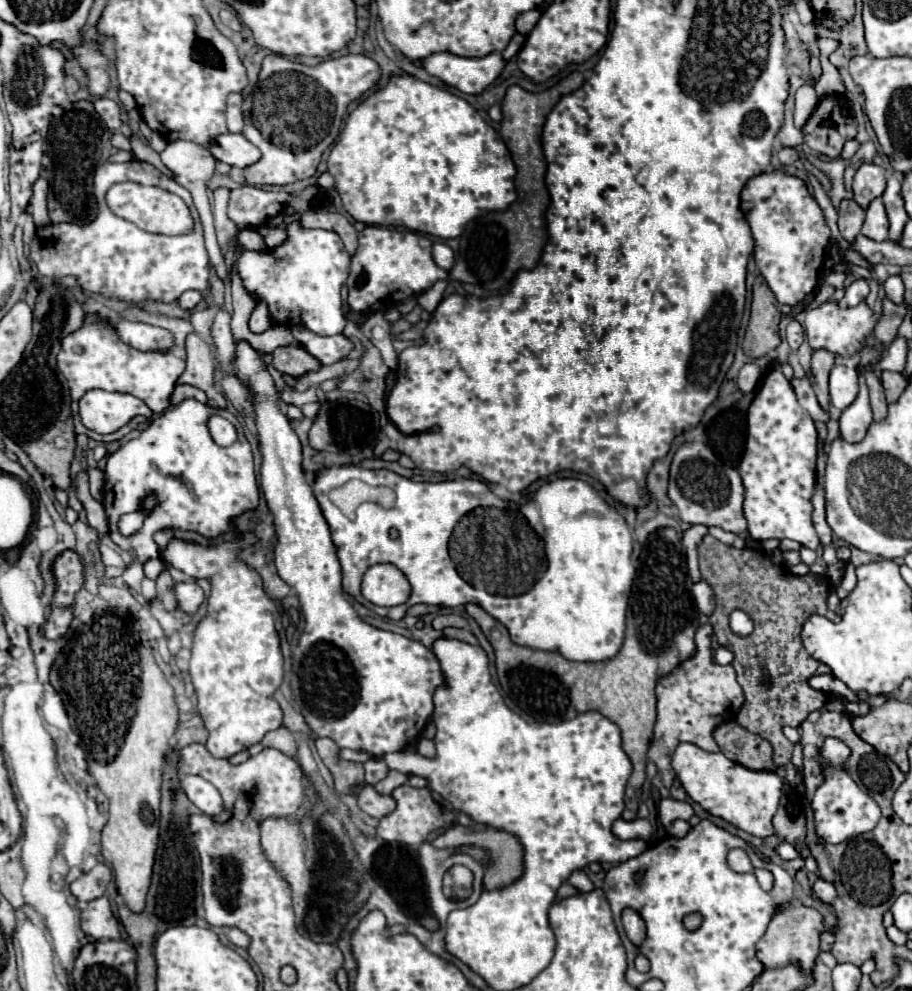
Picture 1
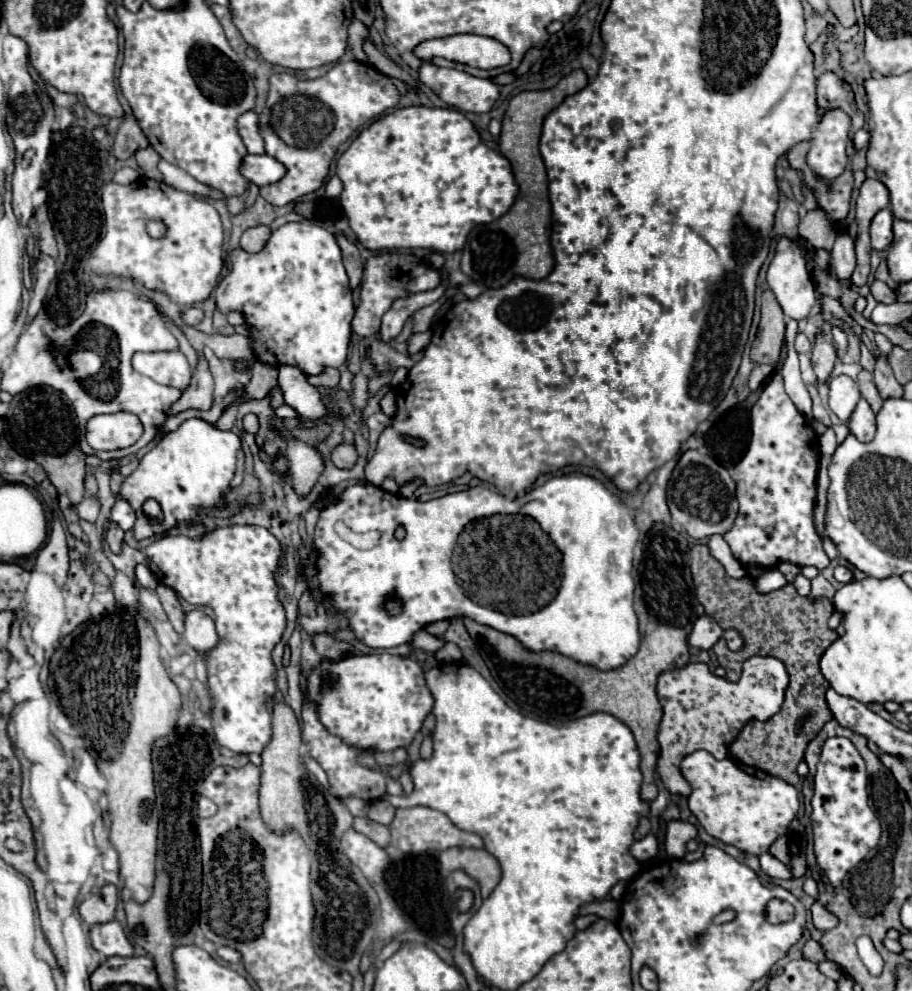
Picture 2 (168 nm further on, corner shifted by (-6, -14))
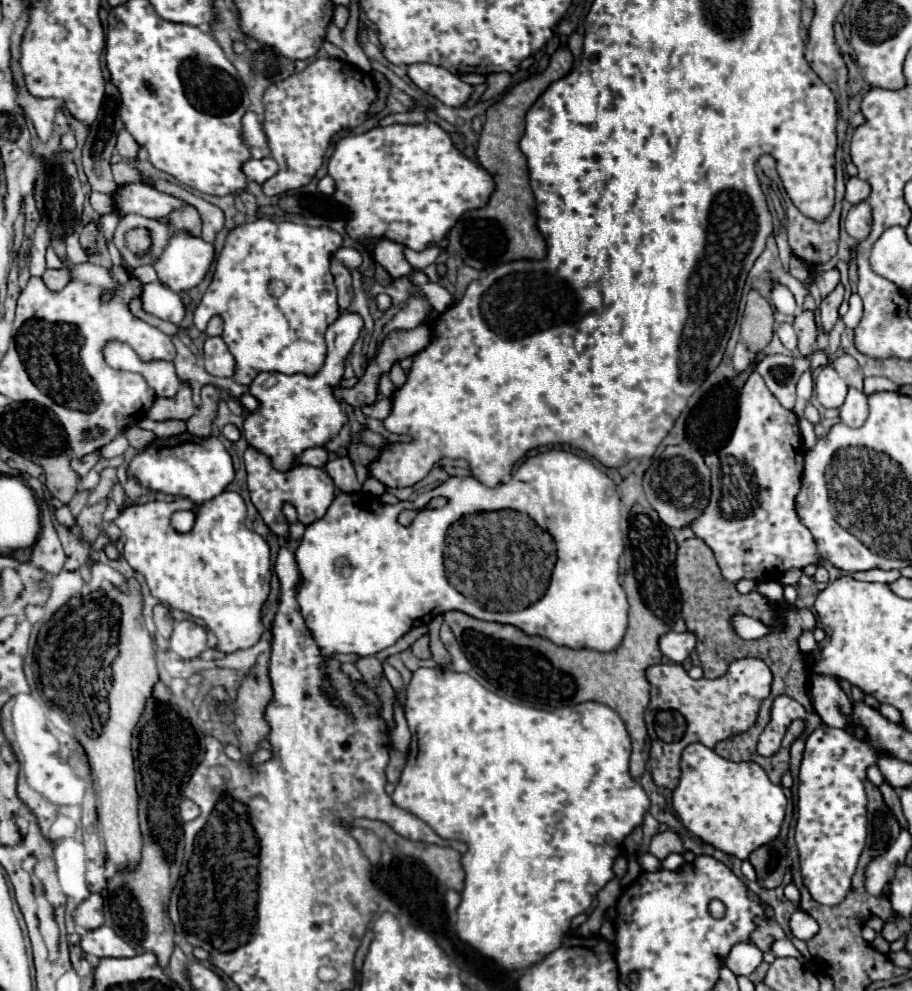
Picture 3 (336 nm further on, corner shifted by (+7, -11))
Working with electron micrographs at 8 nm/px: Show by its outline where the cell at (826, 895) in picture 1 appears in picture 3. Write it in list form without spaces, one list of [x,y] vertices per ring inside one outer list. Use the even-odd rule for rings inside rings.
[[[796,911],[790,919],[790,929],[800,941],[810,941],[818,933],[818,923],[804,911]]]

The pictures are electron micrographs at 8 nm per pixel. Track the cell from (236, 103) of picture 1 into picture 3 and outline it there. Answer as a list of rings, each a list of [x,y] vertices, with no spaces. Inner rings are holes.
[[[248,111],[242,119],[242,127],[244,127],[244,139],[246,139],[246,145],[250,147],[252,151],[252,157],[254,159],[264,159],[264,157],[270,157],[270,149],[268,149],[268,139],[266,139],[266,133],[264,133],[264,127],[262,127],[262,121],[256,113]]]

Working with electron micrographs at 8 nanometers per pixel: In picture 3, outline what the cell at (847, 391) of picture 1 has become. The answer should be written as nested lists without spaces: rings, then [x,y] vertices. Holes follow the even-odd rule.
[[[822,367],[822,371],[816,375],[816,381],[814,381],[814,391],[816,391],[816,397],[818,401],[832,409],[832,407],[840,407],[844,403],[844,397],[846,397],[846,391],[848,387],[844,385],[844,381],[840,379],[840,375],[830,367]]]

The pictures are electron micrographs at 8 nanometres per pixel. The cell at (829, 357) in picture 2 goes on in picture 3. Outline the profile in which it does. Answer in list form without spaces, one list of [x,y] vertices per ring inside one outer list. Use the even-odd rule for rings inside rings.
[[[800,311],[794,317],[794,329],[798,335],[798,351],[800,355],[810,355],[816,345],[816,323],[814,323],[814,313],[812,311]]]

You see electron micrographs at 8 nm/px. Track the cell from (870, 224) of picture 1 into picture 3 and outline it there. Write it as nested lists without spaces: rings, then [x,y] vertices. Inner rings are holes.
[[[862,201],[858,205],[854,205],[850,211],[848,211],[848,217],[846,217],[846,231],[852,239],[856,241],[862,241],[870,235],[870,229],[872,229],[872,209],[868,205],[868,201]]]

